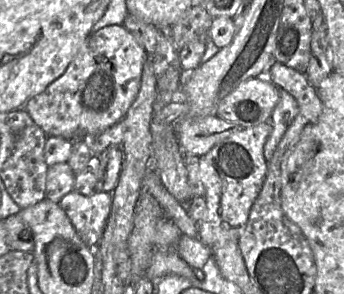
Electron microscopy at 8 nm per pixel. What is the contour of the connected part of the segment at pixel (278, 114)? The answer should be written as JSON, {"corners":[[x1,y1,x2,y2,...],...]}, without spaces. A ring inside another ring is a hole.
{"corners":[[279,88,279,101,271,115,272,132,264,145,264,158,266,162,271,160,280,140,298,112,299,106,294,97,283,88]]}

